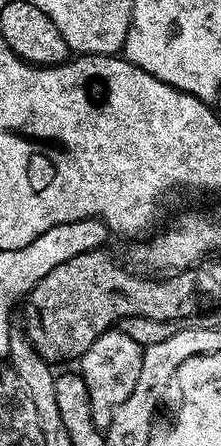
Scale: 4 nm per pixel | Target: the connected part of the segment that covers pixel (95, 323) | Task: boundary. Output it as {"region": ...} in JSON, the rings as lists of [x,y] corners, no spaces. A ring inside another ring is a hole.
{"region":[[[106,248],[90,250],[88,253],[79,254],[68,262],[61,263],[53,268],[49,275],[45,275],[40,282],[32,287],[31,292],[22,302],[23,322],[21,328],[27,338],[37,347],[37,351],[46,361],[58,363],[58,361],[78,362],[89,347],[93,347],[93,339],[97,339],[107,329],[116,323],[124,321],[127,317],[144,317],[145,319],[157,319],[158,321],[178,322],[179,305],[191,305],[197,298],[196,274],[191,271],[183,271],[178,275],[167,275],[164,281],[154,281],[151,277],[142,277],[123,265],[118,265]]]}

